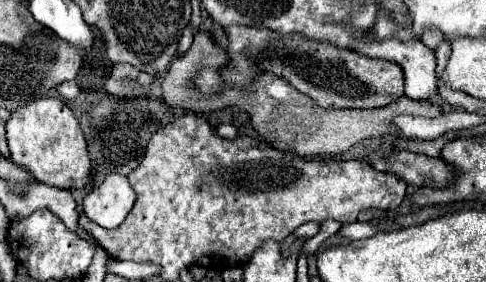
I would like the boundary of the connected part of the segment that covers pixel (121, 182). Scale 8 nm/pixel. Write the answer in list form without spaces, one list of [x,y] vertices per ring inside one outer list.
[[[110,174],[84,198],[84,214],[104,228],[114,228],[126,220],[134,200],[136,192],[128,178],[122,174]]]

